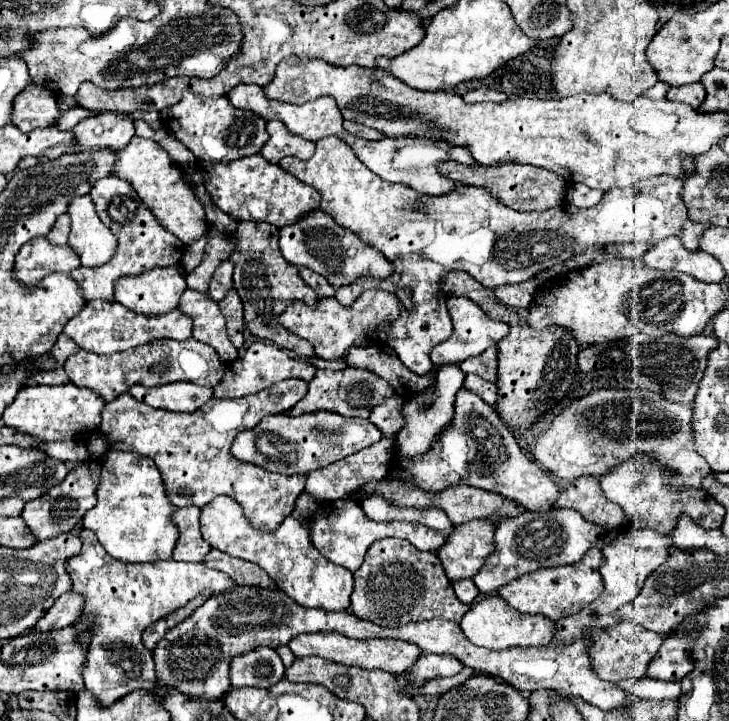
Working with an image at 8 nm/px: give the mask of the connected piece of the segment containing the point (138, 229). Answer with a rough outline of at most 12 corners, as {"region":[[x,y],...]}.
{"region":[[116,176],[90,196],[118,250],[76,268],[86,300],[114,300],[116,280],[180,262],[184,244]]}

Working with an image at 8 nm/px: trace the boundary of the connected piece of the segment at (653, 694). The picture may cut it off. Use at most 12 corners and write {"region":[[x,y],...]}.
{"region":[[652,680],[618,682],[638,700],[678,700],[680,682]]}

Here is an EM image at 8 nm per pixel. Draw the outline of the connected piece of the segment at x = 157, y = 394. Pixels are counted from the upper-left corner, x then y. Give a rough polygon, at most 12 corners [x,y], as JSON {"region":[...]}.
{"region":[[198,384],[132,386],[140,402],[194,412],[214,398]]}

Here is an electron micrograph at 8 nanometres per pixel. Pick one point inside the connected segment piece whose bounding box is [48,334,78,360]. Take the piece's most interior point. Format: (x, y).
(64, 347)

